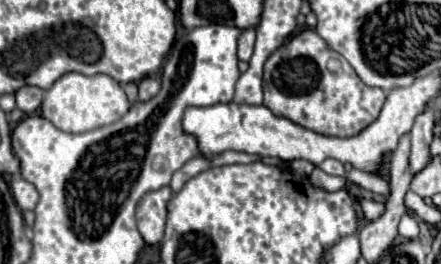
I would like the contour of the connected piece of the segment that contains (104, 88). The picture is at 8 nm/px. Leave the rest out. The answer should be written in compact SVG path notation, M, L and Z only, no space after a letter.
M66 73L44 93L42 101L42 117L46 117L60 131L68 133L84 133L102 125L110 125L128 109L130 103L124 95L124 89L108 75L86 77L80 73Z

